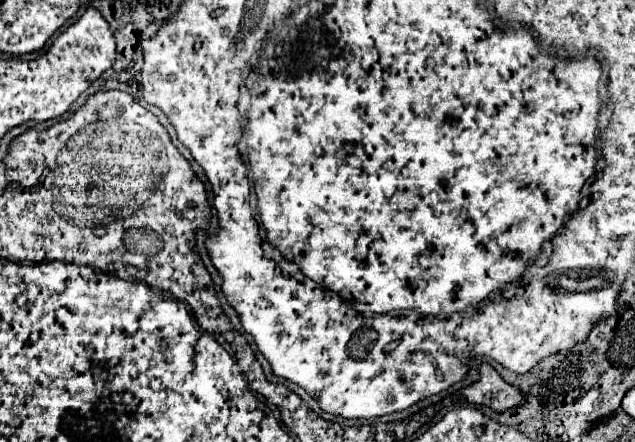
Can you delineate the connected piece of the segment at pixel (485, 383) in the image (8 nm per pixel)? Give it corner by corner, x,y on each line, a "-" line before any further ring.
487,362
479,364
479,380
465,388
465,398
477,406
489,406
493,412
505,412
523,402
521,392
507,384

